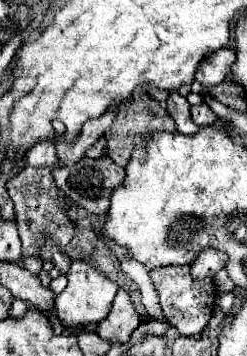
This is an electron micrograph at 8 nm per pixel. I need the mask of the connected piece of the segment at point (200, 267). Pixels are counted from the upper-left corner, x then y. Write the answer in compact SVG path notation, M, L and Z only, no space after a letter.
M205 248L203 252L199 252L195 262L191 264L191 276L195 276L195 280L215 276L225 266L225 262L227 262L225 252L219 252L215 248Z

